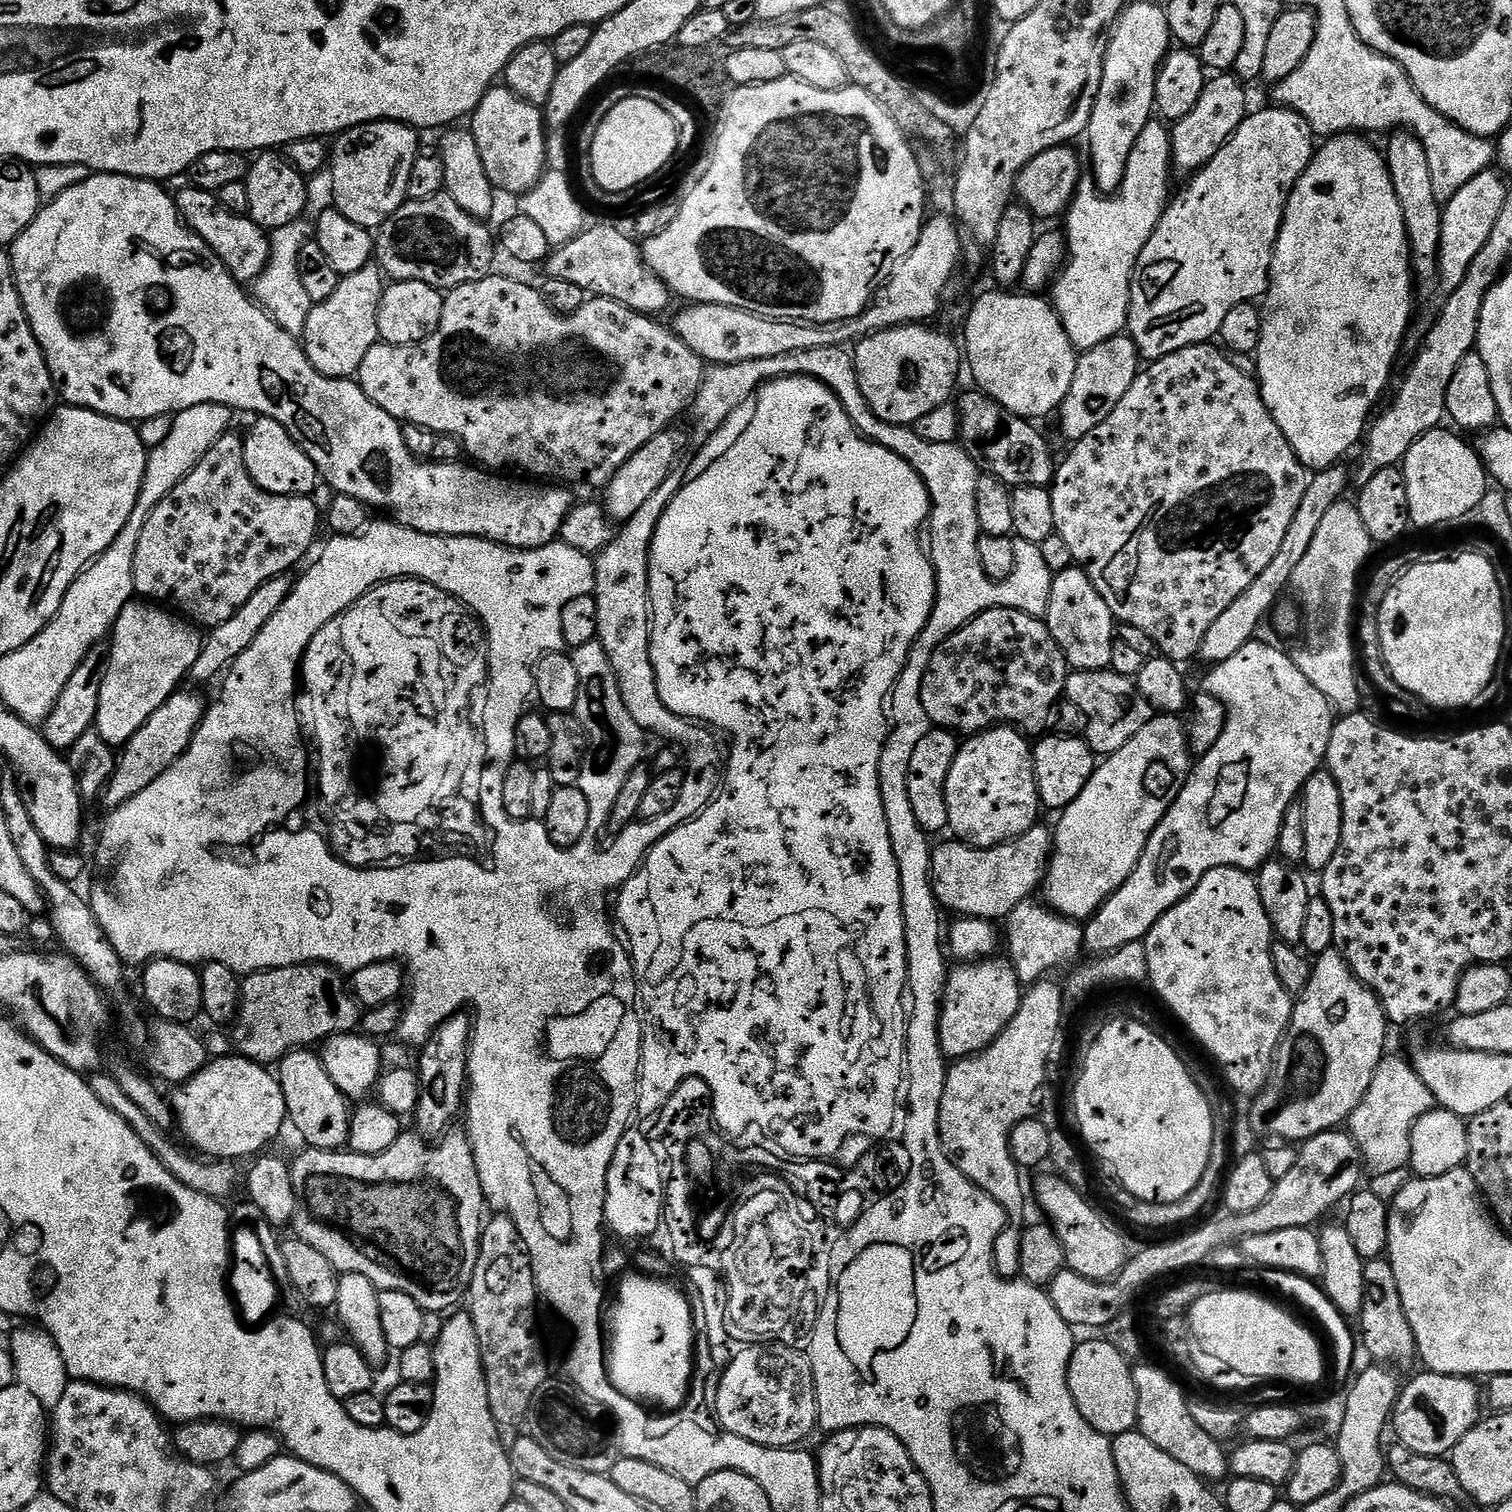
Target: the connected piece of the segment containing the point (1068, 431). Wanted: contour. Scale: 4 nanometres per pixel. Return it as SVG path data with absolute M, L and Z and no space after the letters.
M1127 334L1115 336L1098 346L1089 348L1079 357L1070 392L1066 394L1065 400L1061 402L1058 409L1060 432L1068 442L1086 438L1086 434L1090 434L1094 426L1110 418L1110 410L1114 410L1114 406L1122 402L1141 364L1142 360L1137 353L1136 343Z

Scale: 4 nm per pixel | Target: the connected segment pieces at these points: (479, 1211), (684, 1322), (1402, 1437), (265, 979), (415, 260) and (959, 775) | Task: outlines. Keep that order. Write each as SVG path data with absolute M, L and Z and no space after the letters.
M404 1130L401 1131L400 1136L394 1142L394 1146L390 1146L390 1150L373 1156L358 1154L351 1150L331 1152L321 1148L305 1147L303 1149L304 1153L296 1161L293 1159L290 1164L298 1205L294 1221L294 1229L296 1228L294 1236L295 1239L314 1246L314 1250L320 1251L329 1260L330 1266L336 1268L337 1272L341 1274L345 1272L362 1274L366 1278L370 1278L370 1282L374 1282L374 1286L379 1288L381 1292L398 1290L402 1294L410 1294L410 1298L414 1298L414 1302L418 1302L418 1306L422 1306L425 1313L432 1314L432 1312L444 1311L444 1313L447 1313L459 1305L456 1304L459 1300L461 1303L465 1299L472 1281L474 1266L478 1262L478 1254L480 1253L480 1233L482 1231L482 1221L485 1219L486 1201L478 1178L478 1166L474 1162L472 1144L463 1131L449 1130L439 1137L438 1142L433 1143L436 1144L433 1148L428 1144L431 1143L415 1131Z
M639 1274L625 1275L625 1280L621 1282L620 1289L616 1292L616 1309L612 1312L612 1336L606 1340L606 1363L608 1366L608 1376L616 1376L615 1388L623 1392L629 1392L633 1396L644 1396L649 1399L658 1399L660 1404L680 1404L684 1400L684 1384L687 1384L689 1363L692 1360L692 1347L696 1345L692 1341L692 1324L688 1324L688 1308L684 1304L684 1299L680 1293L680 1288L675 1283L667 1284L667 1279L656 1279L654 1277L642 1277Z
M1421 1371L1421 1376L1413 1378L1409 1384L1405 1383L1400 1389L1400 1397L1396 1399L1396 1406L1392 1410L1390 1417L1391 1431L1396 1431L1395 1439L1404 1444L1418 1455L1430 1455L1447 1457L1466 1438L1474 1425L1480 1423L1482 1411L1482 1388L1475 1379L1467 1376L1451 1376L1450 1374L1438 1374L1437 1372Z
M329 964L268 968L243 977L240 1006L231 1025L232 1040L236 1043L235 1051L245 1061L272 1066L290 1052L319 1045L333 1036L355 1033L361 1017L362 1005L352 995L345 977Z
M447 194L425 200L408 200L375 233L374 256L383 275L393 281L426 282L426 286L451 290L466 282L478 282L493 271L492 259L498 253L498 244L494 239L494 232L488 226L485 221L475 220L470 214L466 214L466 210L462 210L462 206L458 206L458 202L454 202L454 198Z
M1011 726L990 728L969 735L965 740L968 741L957 747L950 774L946 778L946 810L951 835L965 844L971 844L973 848L993 848L1026 834L1026 830L1037 824L1039 816L1036 815L1042 812L1034 778L1033 745L1026 739L1025 733Z

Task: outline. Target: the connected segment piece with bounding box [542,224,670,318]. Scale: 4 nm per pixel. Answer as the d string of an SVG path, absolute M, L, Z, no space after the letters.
M596 224L585 227L570 242L559 245L544 260L542 269L549 280L562 278L562 282L574 282L582 286L586 294L605 296L644 316L659 317L668 308L668 287L648 269L644 263L641 245L631 235L619 232L612 224Z

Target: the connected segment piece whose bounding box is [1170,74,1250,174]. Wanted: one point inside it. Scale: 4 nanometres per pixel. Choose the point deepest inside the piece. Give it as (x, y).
(1195, 139)

